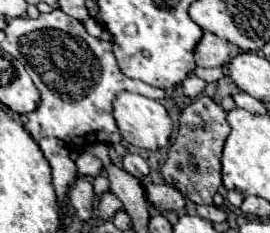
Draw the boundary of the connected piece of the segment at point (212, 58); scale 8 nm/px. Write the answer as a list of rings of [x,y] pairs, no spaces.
[[[205,32],[195,46],[195,62],[197,66],[205,68],[225,66],[229,62],[229,42],[211,32]]]

